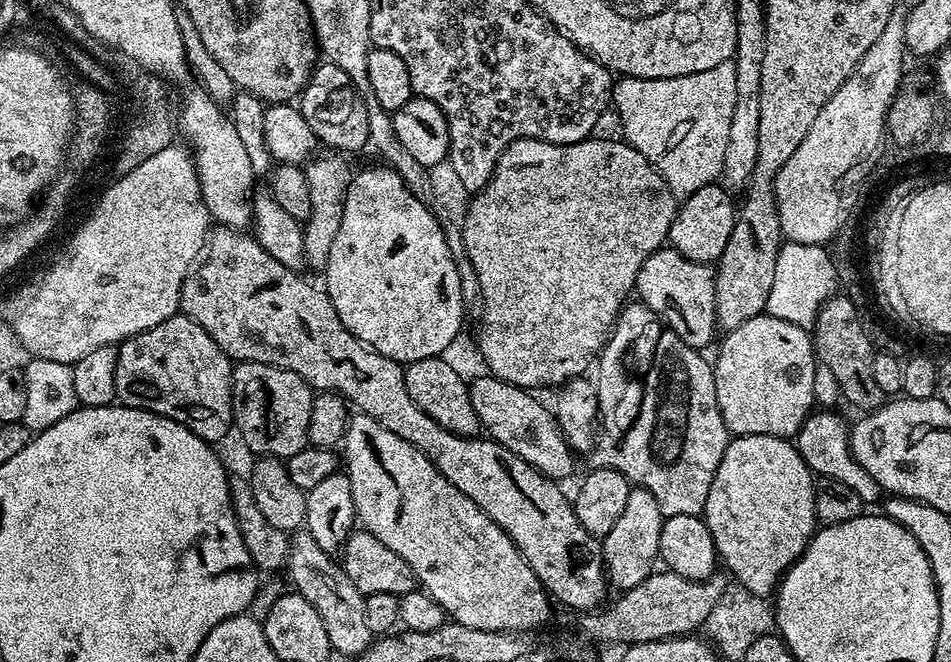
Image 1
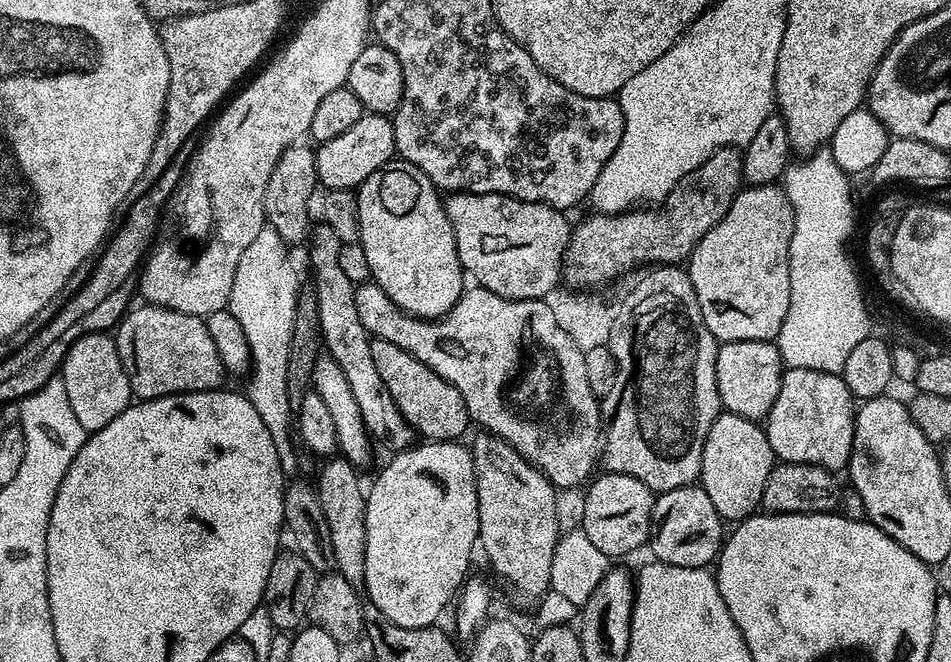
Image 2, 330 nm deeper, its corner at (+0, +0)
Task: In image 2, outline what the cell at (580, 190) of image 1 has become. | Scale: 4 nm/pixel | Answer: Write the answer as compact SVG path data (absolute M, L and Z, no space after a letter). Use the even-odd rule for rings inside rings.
M719 148L702 166L686 174L655 210L591 214L573 227L572 239L568 241L563 270L567 283L580 290L596 290L601 287L599 284L612 284L628 272L636 272L639 264L676 266L687 261L696 243L722 222L743 184L741 149Z

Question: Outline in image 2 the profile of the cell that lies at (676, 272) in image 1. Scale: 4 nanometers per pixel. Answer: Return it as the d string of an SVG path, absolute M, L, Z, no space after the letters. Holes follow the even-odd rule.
M779 183L756 184L745 187L734 198L730 210L705 236L694 246L692 255L686 261L686 271L688 280L692 284L694 294L698 298L698 306L702 310L702 318L710 330L710 334L715 336L717 341L731 342L733 340L766 340L775 341L776 336L782 330L782 322L786 322L786 310L790 310L790 238L794 234L794 206L790 206L790 198L785 194L783 187Z

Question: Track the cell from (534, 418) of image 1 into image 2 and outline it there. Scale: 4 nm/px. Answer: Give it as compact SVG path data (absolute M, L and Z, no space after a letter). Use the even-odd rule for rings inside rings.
M656 266L651 269L648 277L641 279L636 285L636 300L628 301L628 308L636 304L636 312L640 312L640 328L636 328L633 335L630 335L628 328L614 328L610 341L610 347L616 359L616 376L620 379L612 401L612 412L605 419L605 426L602 430L602 451L599 463L604 472L617 472L626 474L630 478L638 478L651 492L659 494L678 490L678 486L697 483L700 479L700 467L702 466L702 450L706 442L706 434L710 434L710 426L719 418L722 411L720 395L716 389L716 353L718 351L718 341L710 334L706 322L702 318L702 310L698 306L698 298L694 294L692 284L688 280L688 273L680 266Z

